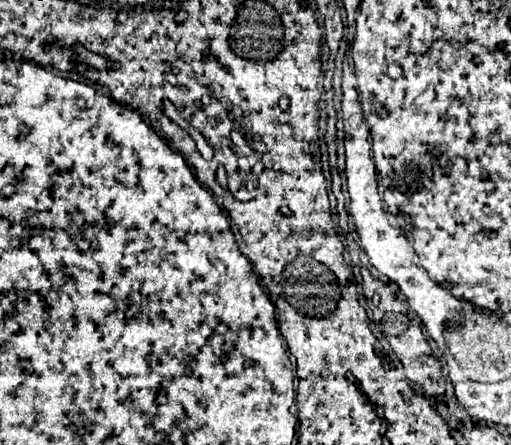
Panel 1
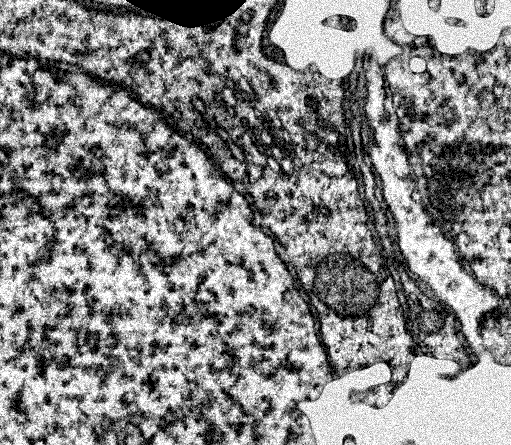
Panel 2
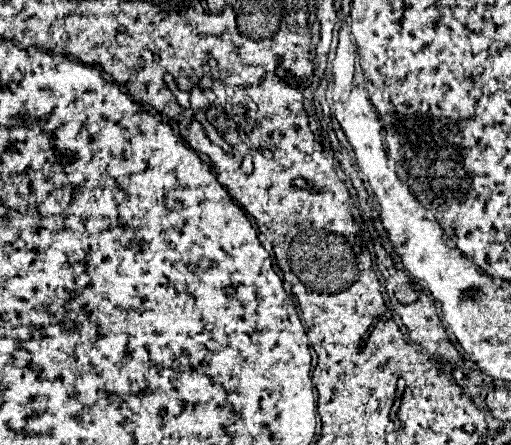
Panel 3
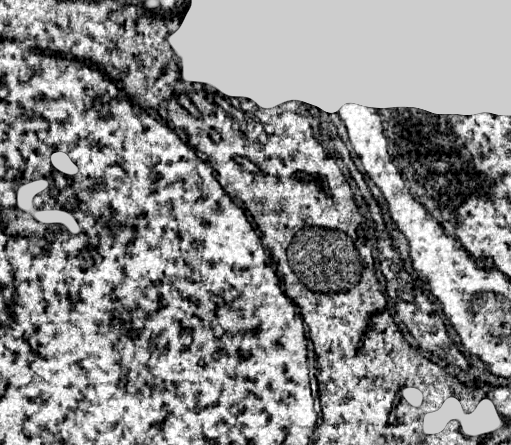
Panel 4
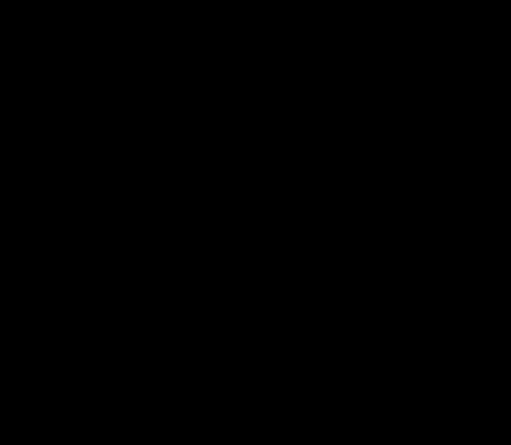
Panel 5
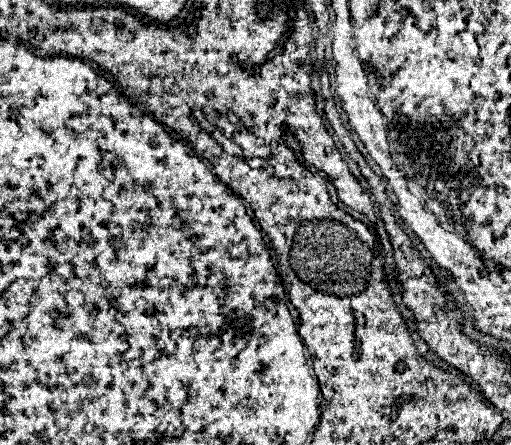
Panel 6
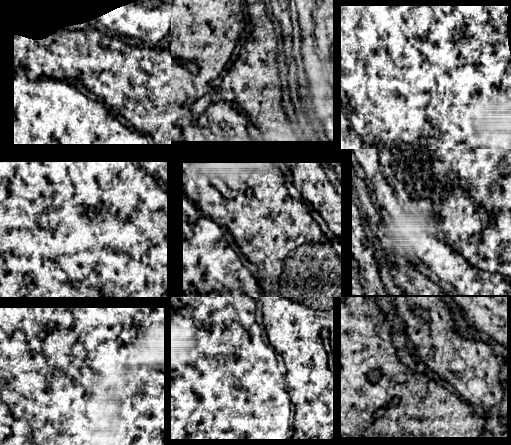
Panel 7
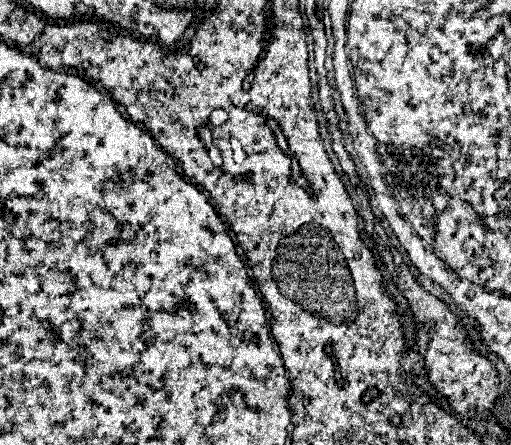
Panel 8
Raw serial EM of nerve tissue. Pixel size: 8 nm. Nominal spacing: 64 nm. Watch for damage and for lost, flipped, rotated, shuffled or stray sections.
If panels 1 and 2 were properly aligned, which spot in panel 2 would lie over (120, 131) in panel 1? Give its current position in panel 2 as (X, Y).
(151, 135)

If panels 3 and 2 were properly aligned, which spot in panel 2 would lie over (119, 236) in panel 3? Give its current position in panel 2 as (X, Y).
(144, 256)

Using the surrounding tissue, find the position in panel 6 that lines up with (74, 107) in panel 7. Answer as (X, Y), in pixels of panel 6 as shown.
(88, 88)

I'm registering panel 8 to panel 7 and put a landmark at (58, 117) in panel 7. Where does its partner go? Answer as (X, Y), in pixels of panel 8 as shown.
(61, 106)

